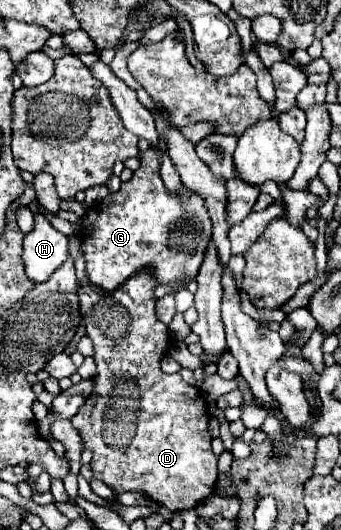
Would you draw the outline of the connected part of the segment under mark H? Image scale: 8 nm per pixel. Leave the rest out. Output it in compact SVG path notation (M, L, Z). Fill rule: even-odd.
M37 213L35 229L23 239L25 275L35 285L45 283L57 267L67 259L67 237L51 227L51 223Z

